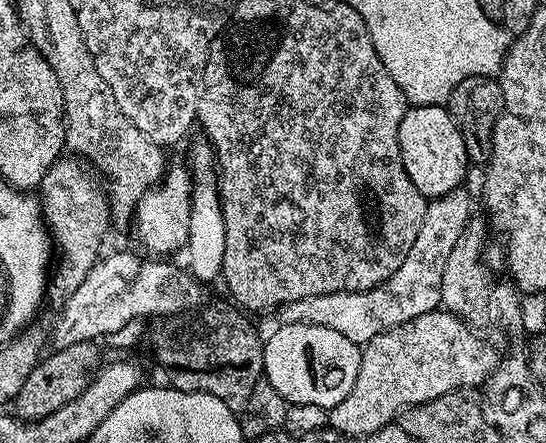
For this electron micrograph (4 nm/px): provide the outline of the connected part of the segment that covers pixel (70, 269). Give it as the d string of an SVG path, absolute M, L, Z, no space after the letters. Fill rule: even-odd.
M62 156L47 168L39 187L39 201L52 245L61 249L61 259L56 259L47 282L47 294L50 299L64 300L87 280L87 272L102 257L101 245L111 227L107 186L99 171L84 158Z

